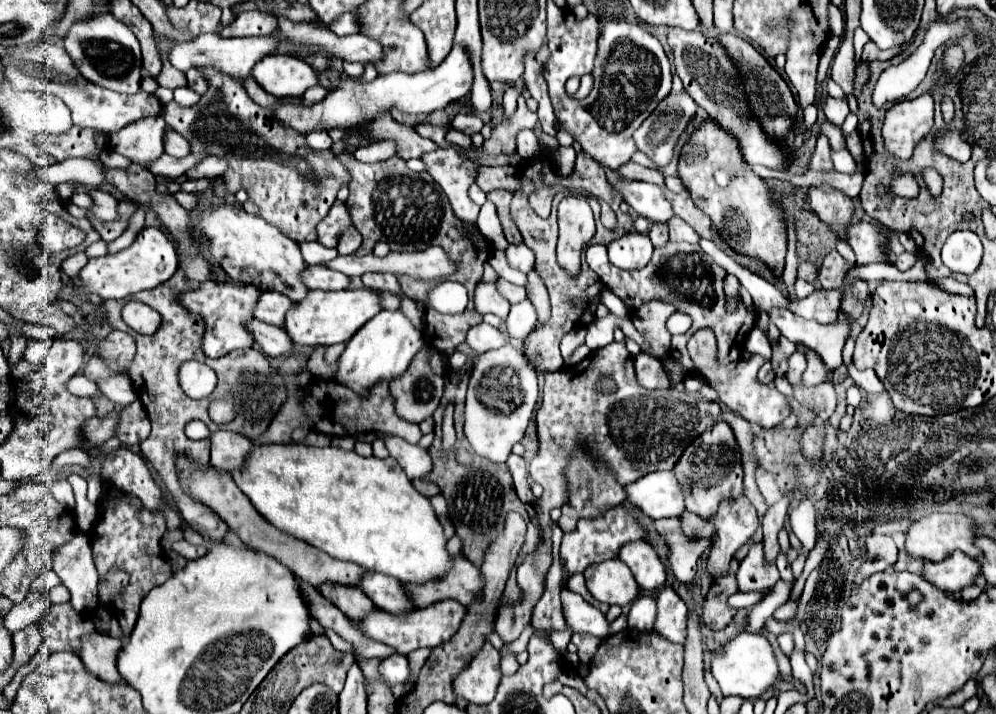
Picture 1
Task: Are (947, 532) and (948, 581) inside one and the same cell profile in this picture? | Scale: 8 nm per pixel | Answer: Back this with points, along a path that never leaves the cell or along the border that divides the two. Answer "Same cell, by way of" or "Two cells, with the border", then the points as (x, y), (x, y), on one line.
Two cells, with the border (924, 560), (943, 561), (943, 559), (947, 559), (955, 551), (962, 551), (970, 558), (980, 560)

